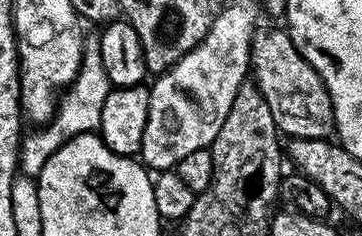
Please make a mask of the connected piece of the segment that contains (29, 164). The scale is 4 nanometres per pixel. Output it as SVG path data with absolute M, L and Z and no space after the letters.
M93 45L86 46L85 56L81 59L81 67L72 83L69 84L67 94L60 100L56 115L40 129L33 129L30 135L28 132L24 136L19 152L20 170L30 177L36 177L43 169L47 157L55 153L55 149L59 149L64 143L74 139L76 135L96 132L101 126L103 101L107 101L110 90L111 84L103 69L100 50Z

